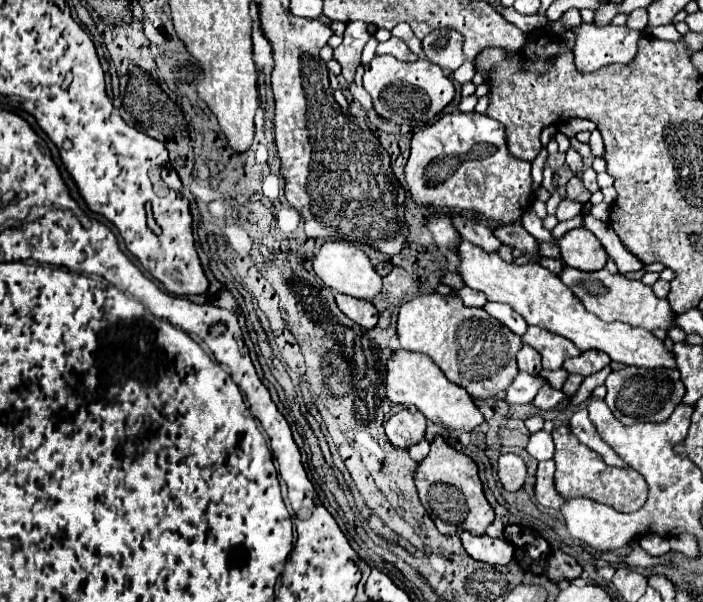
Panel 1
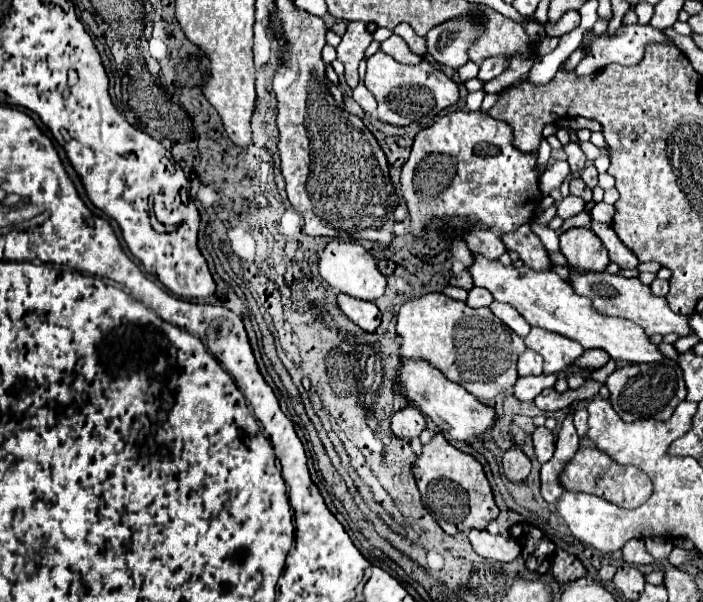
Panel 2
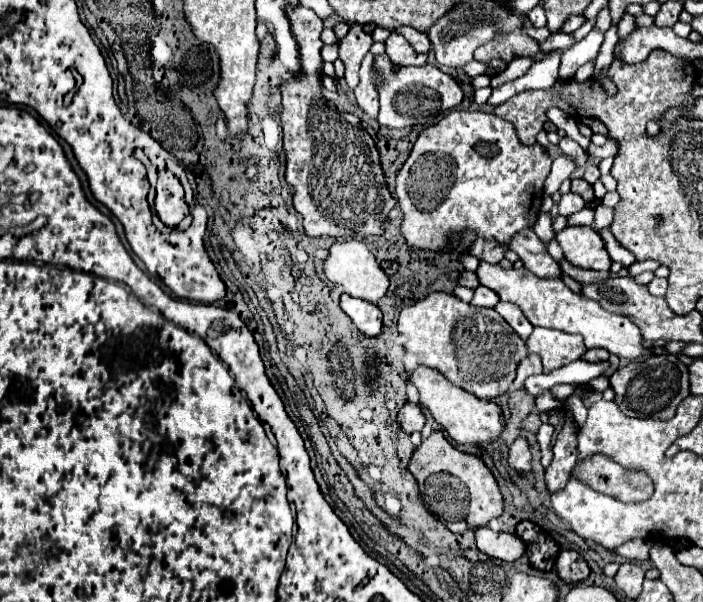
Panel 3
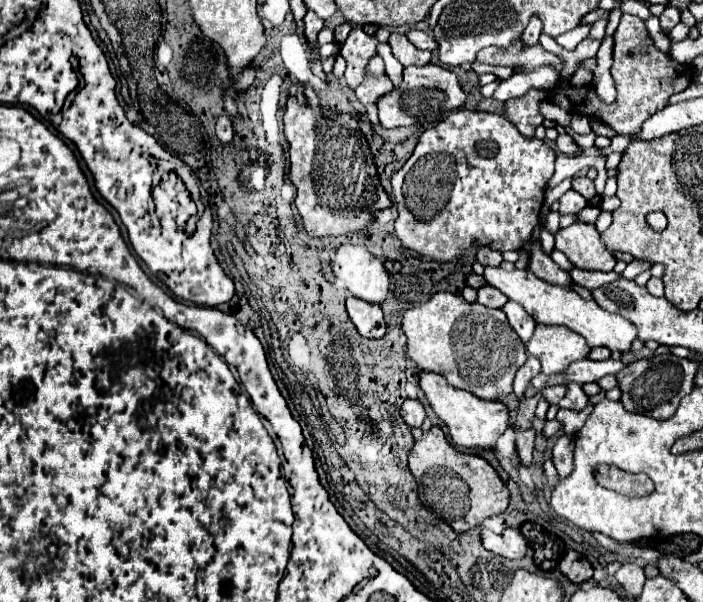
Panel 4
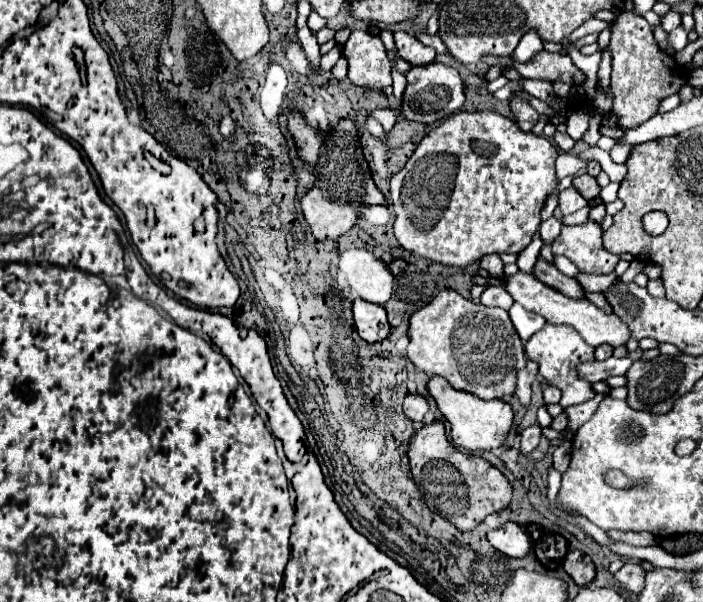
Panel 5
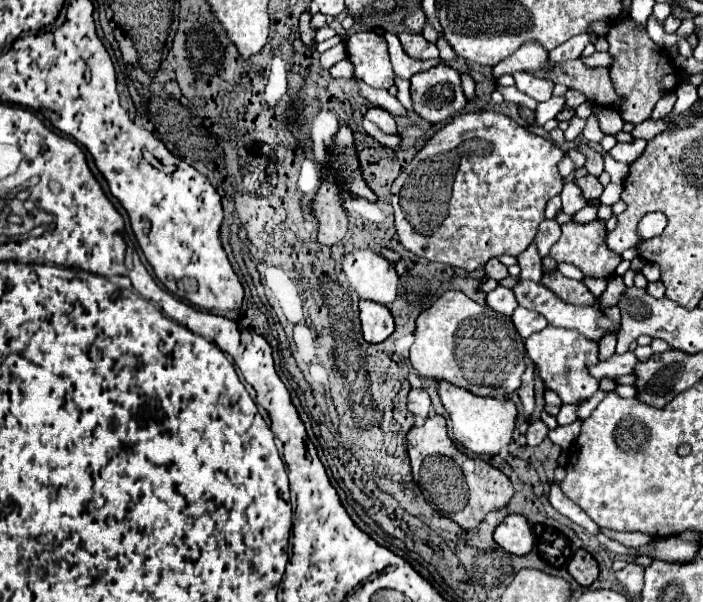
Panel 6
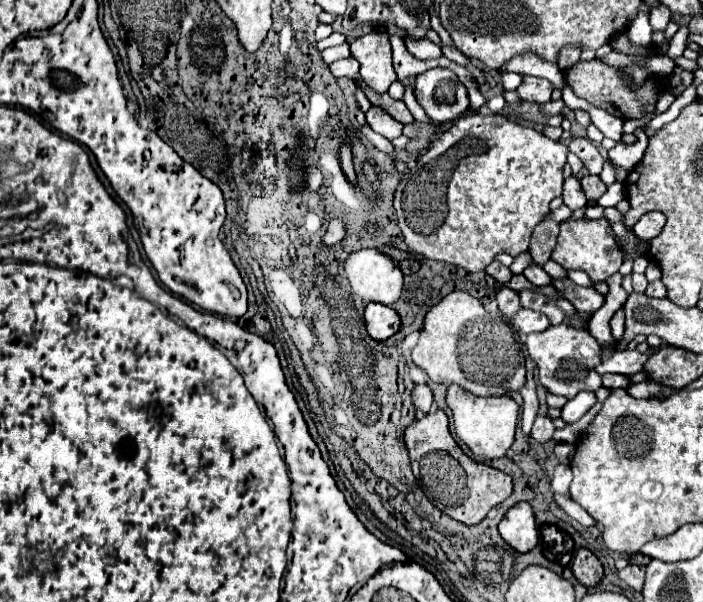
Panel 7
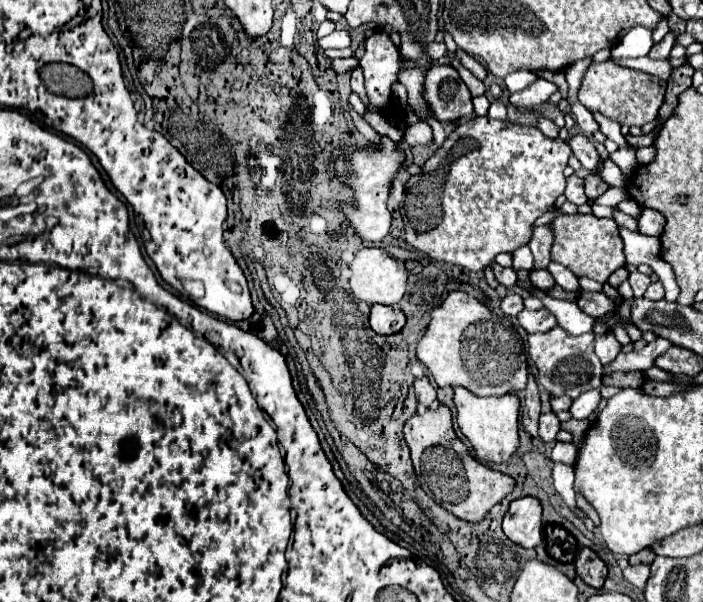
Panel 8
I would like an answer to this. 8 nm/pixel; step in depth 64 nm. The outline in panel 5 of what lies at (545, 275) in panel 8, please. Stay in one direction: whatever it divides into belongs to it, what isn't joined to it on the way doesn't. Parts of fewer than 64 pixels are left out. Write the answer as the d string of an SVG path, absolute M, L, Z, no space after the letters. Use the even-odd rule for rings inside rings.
M536 232L536 236L532 238L532 242L530 242L530 246L524 250L524 252L520 252L518 254L518 268L522 270L522 272L532 272L532 268L534 268L534 264L536 264L536 260L538 260L538 252L540 252L540 248L542 248L542 238L540 238L540 234Z

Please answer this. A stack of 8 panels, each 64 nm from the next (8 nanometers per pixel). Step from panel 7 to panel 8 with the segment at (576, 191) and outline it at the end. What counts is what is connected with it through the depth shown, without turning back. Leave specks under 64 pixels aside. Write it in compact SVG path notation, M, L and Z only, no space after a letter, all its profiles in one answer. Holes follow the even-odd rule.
M572 174L570 178L566 178L566 192L564 192L566 200L576 204L576 206L582 206L588 202L586 194L584 194L584 180L576 174Z

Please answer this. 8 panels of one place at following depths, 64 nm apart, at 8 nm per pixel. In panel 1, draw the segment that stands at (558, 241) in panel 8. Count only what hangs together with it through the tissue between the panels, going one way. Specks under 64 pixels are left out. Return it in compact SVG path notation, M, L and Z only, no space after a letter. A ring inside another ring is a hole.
M576 228L566 232L558 242L562 262L578 270L602 270L608 254L604 252L600 240L586 228Z

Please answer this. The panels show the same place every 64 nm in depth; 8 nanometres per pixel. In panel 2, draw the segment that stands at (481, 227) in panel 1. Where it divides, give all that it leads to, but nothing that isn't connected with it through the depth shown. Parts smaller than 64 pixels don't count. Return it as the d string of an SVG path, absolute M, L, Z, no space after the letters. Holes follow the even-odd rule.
M472 228L466 230L462 236L472 252L478 252L490 260L498 260L506 252L500 236L488 228Z

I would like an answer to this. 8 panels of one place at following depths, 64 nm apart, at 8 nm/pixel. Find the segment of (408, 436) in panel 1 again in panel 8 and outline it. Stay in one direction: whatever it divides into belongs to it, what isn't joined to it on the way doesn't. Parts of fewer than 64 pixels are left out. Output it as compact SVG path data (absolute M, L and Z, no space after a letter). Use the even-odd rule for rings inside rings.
M420 378L414 382L414 388L416 388L416 398L418 398L418 404L430 408L432 402L436 400L436 390L432 388L432 384L428 382L428 378Z

